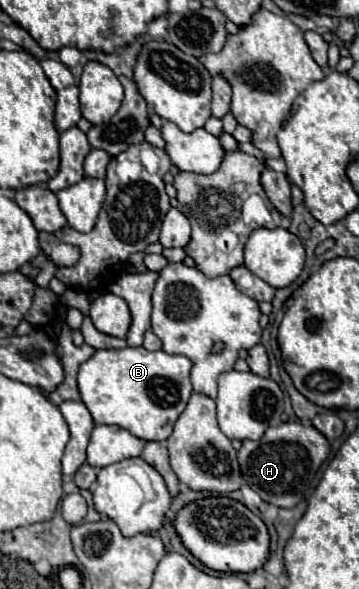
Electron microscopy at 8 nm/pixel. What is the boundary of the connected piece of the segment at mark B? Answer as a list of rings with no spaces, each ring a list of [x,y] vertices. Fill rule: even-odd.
[[[142,346],[96,350],[94,356],[80,366],[78,388],[96,424],[114,424],[140,440],[164,442],[194,392],[190,370],[192,362],[186,356],[170,356],[164,350],[150,352]]]

